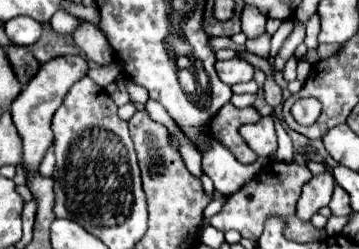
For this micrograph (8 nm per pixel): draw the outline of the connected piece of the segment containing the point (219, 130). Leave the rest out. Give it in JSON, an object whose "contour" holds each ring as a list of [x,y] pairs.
{"contour":[[[230,102],[214,116],[212,120],[212,134],[216,136],[216,140],[220,140],[226,148],[232,150],[232,154],[244,162],[250,164],[254,162],[258,156],[248,148],[248,144],[242,140],[242,136],[238,134],[238,128],[242,124],[248,122],[258,122],[260,114],[250,106],[250,108],[242,108],[238,110],[236,106],[232,106]]]}

